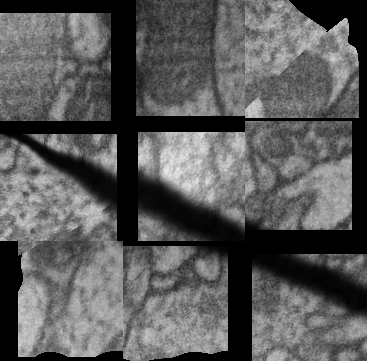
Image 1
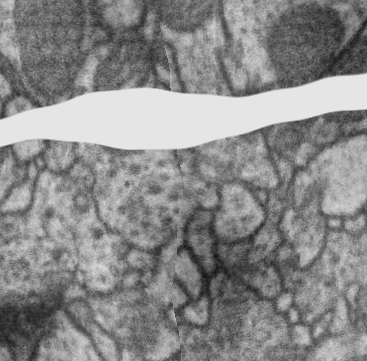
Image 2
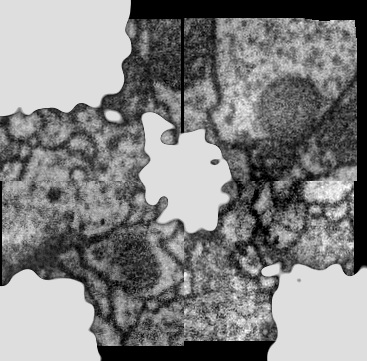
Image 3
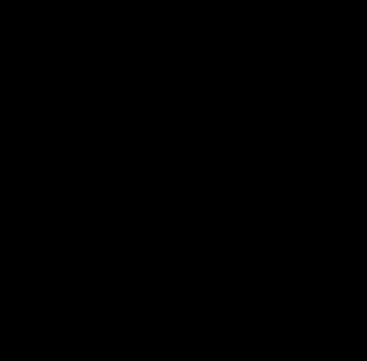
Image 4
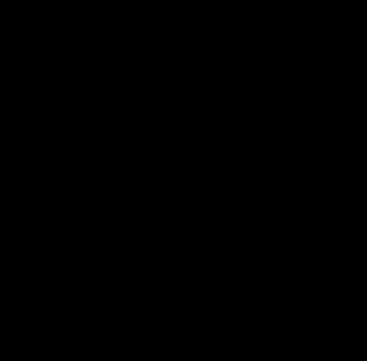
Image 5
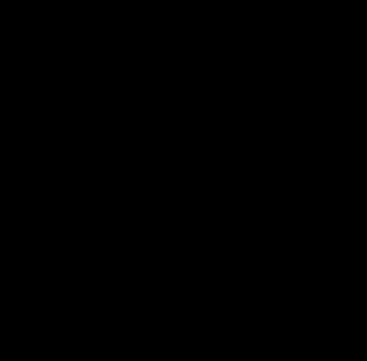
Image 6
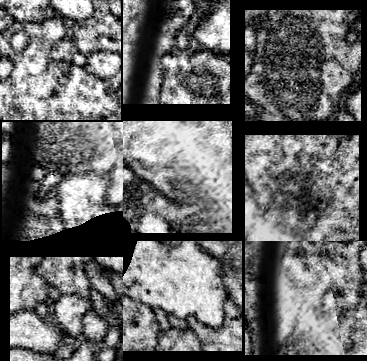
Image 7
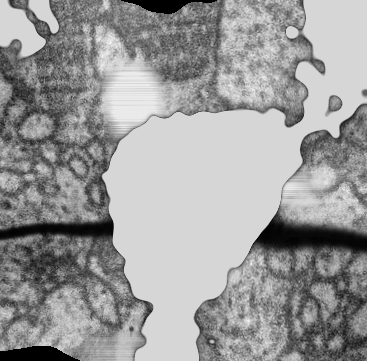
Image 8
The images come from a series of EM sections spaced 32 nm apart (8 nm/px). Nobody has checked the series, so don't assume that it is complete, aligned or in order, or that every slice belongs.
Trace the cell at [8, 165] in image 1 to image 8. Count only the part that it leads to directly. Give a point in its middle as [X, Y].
[5, 181]

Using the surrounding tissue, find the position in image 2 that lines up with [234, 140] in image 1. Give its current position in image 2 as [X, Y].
[244, 55]

